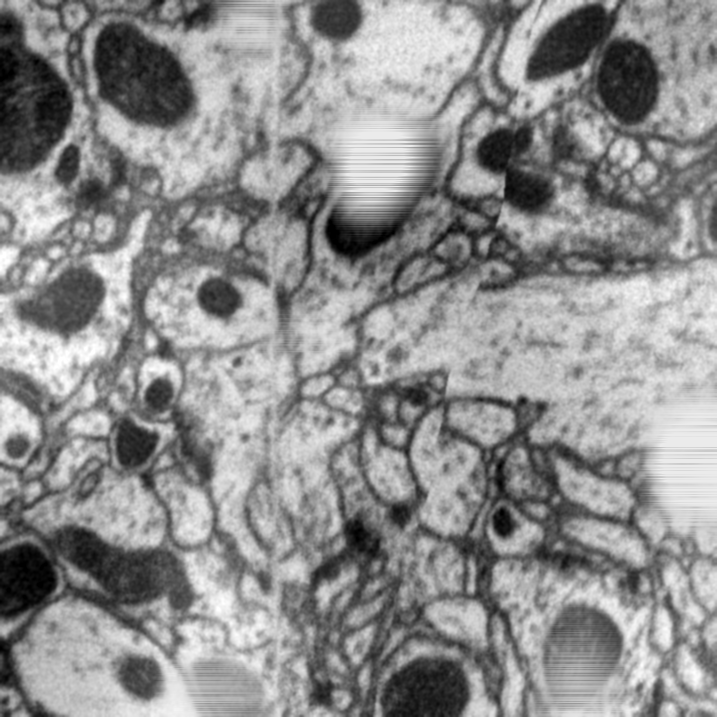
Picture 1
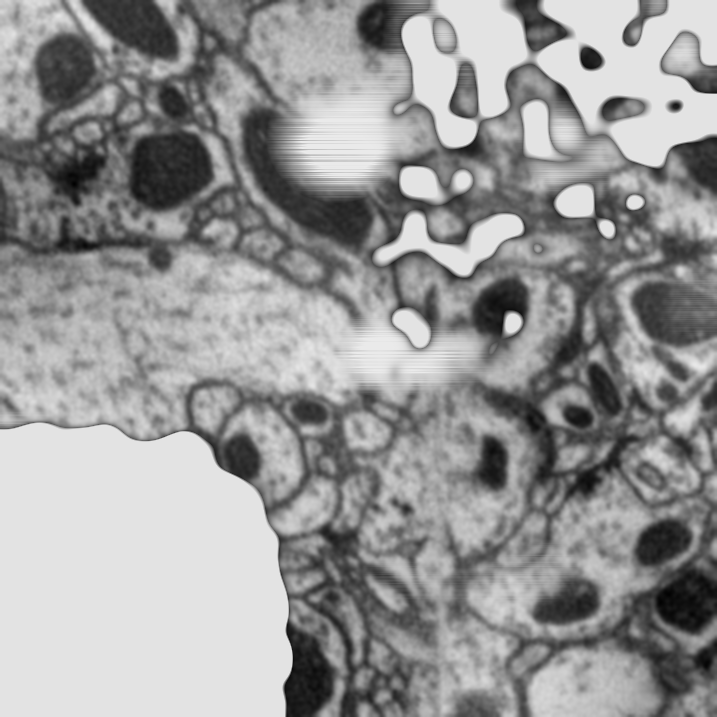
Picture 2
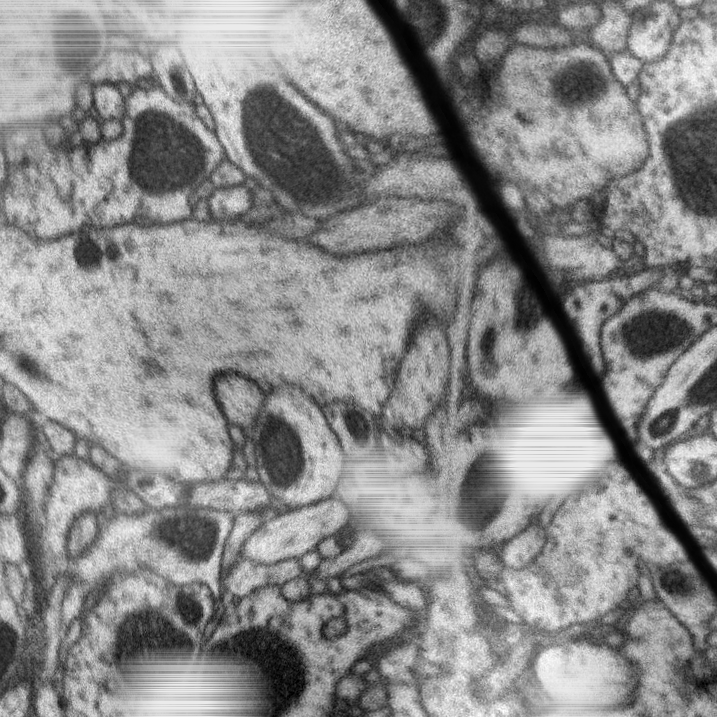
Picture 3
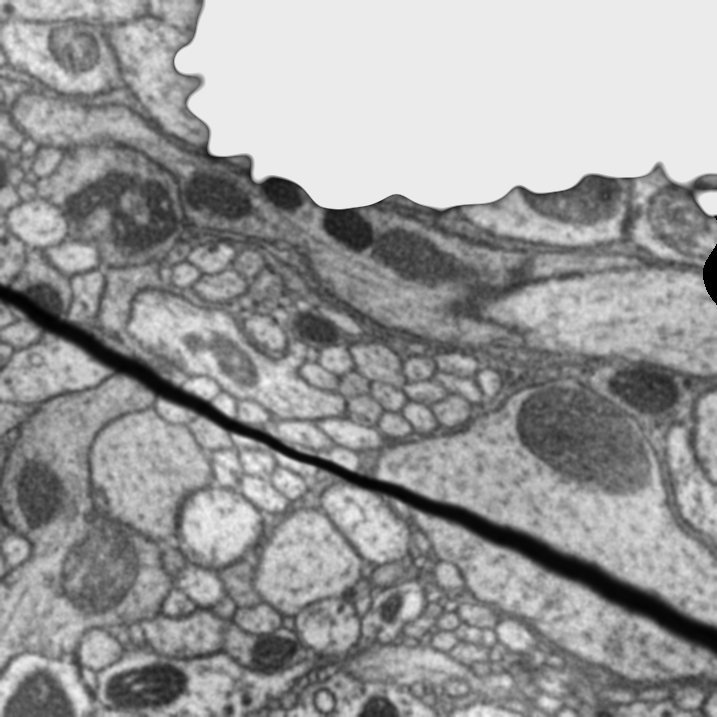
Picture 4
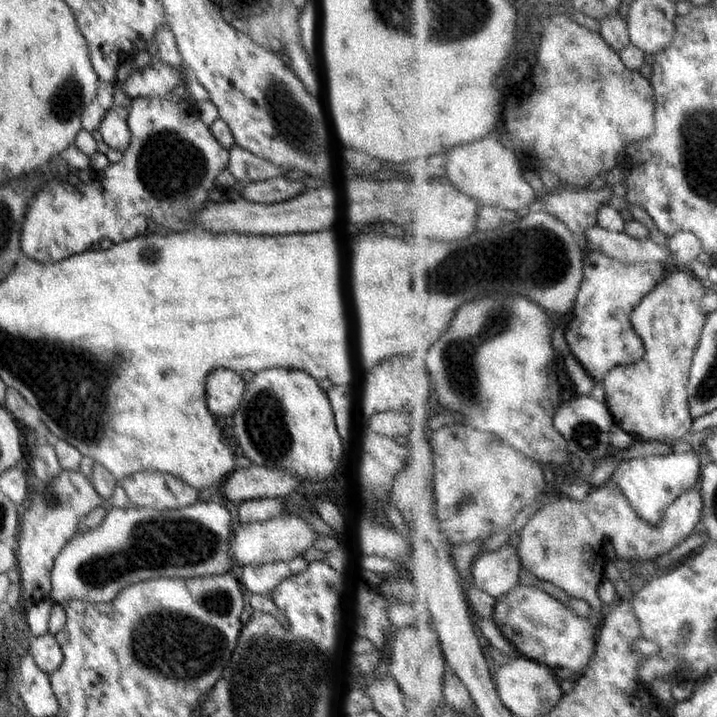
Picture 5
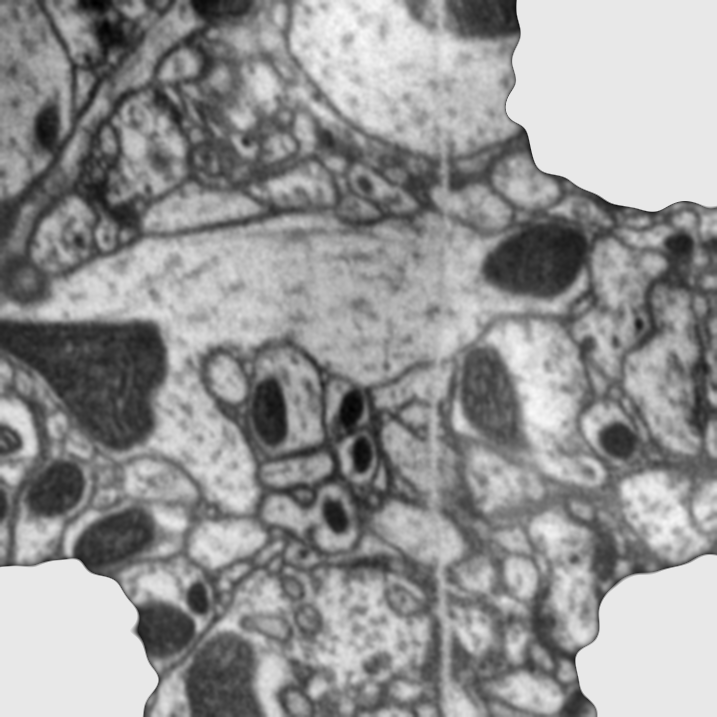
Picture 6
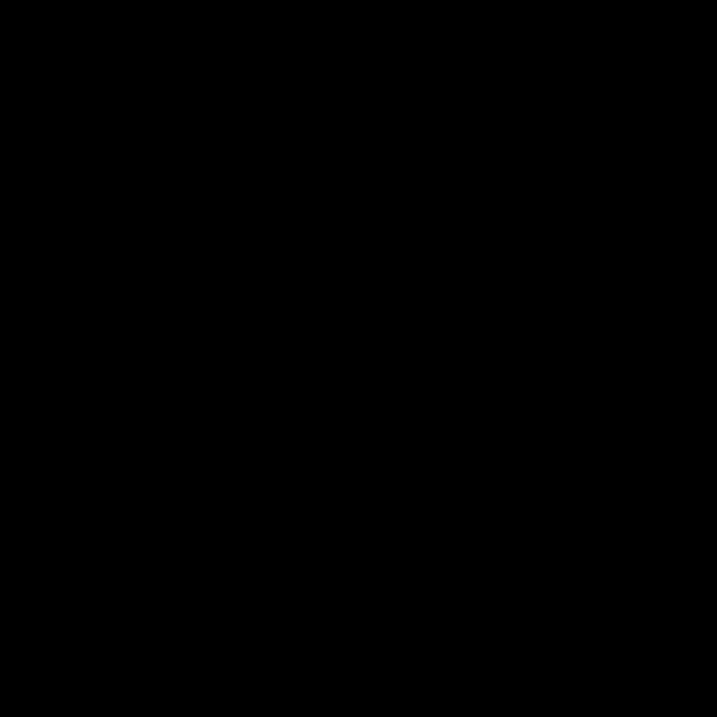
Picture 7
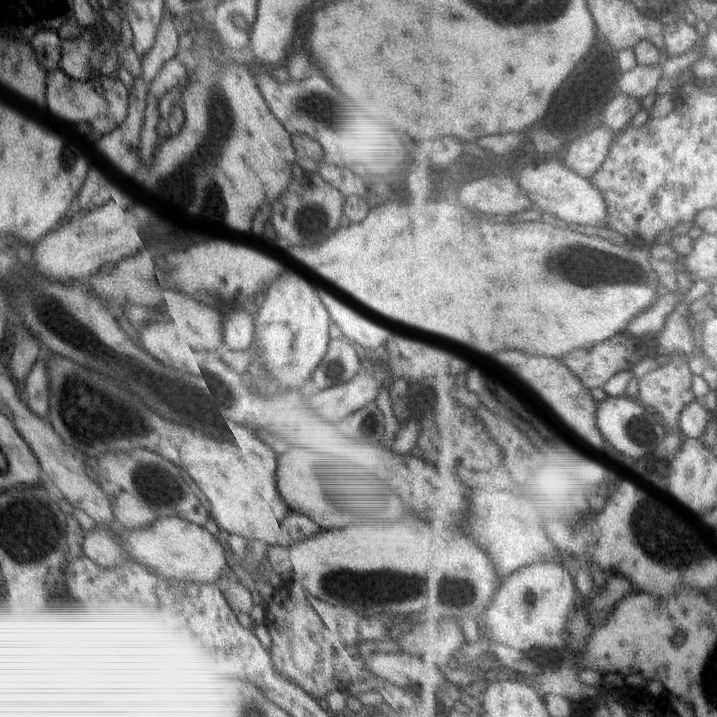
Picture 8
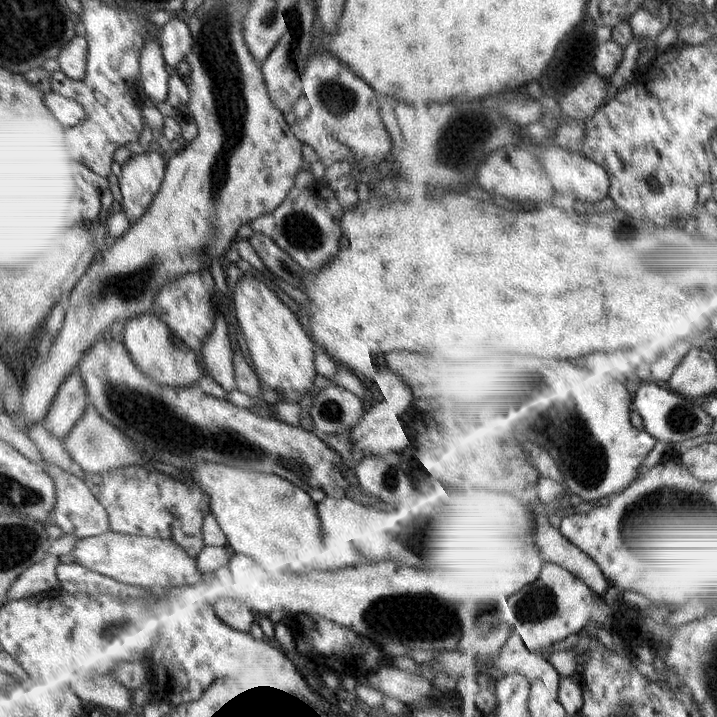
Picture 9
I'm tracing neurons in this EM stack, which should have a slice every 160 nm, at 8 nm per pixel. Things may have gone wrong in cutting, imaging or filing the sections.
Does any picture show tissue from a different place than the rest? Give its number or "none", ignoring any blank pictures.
4

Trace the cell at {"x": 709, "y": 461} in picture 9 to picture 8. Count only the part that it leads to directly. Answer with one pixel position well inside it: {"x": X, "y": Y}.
{"x": 697, "y": 475}

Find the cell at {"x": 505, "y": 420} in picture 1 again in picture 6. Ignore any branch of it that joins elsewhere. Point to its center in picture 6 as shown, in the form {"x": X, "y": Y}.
{"x": 226, "y": 378}

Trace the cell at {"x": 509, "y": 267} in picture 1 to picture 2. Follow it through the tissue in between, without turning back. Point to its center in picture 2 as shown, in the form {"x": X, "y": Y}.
{"x": 223, "y": 234}

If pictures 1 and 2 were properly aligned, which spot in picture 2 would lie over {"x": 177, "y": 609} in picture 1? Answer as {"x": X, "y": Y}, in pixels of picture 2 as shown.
{"x": 533, "y": 616}

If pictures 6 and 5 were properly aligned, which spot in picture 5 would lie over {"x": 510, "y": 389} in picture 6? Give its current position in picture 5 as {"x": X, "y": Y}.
{"x": 499, "y": 393}

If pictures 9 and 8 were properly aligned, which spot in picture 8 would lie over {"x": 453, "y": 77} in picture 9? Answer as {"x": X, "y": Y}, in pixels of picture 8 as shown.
{"x": 465, "y": 107}

